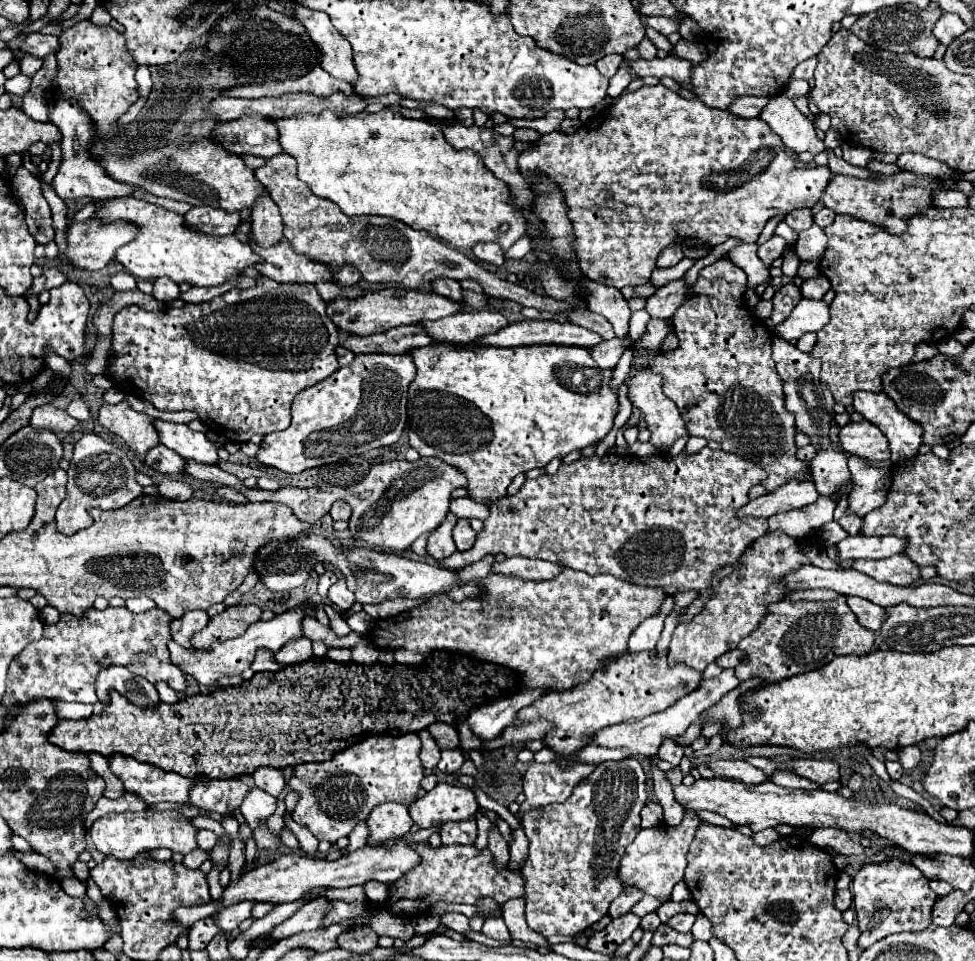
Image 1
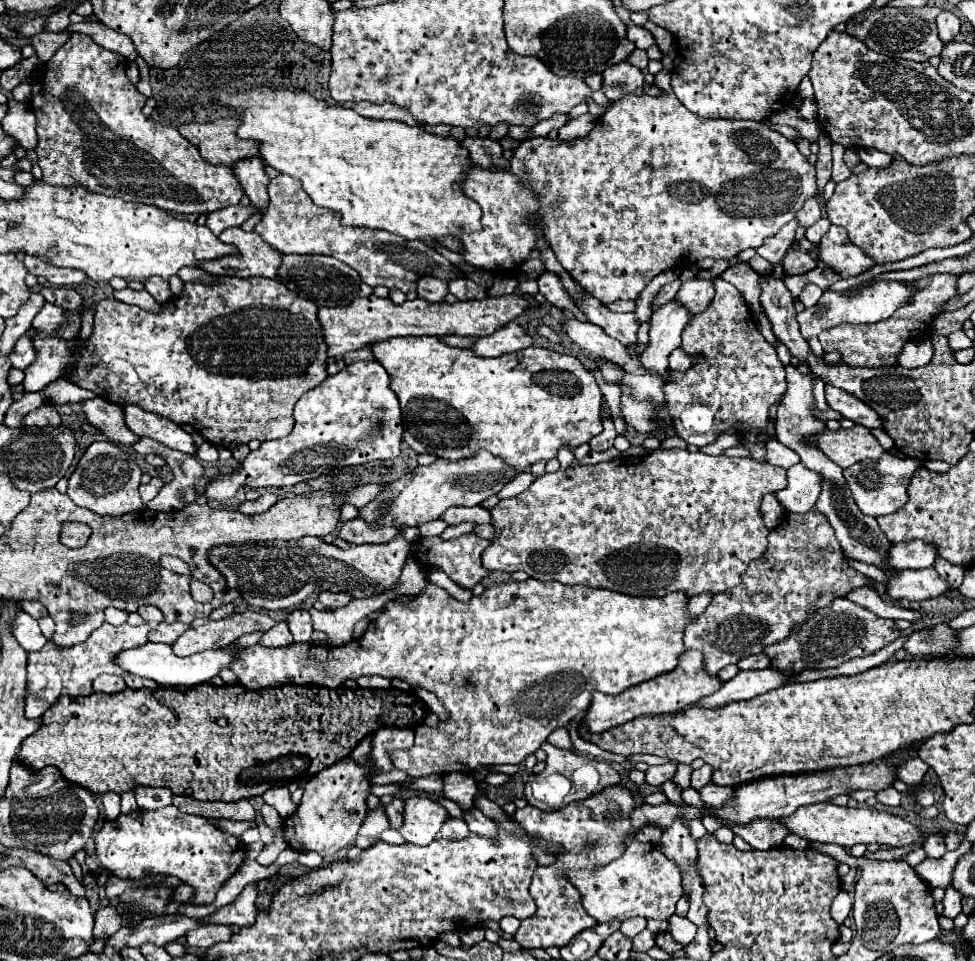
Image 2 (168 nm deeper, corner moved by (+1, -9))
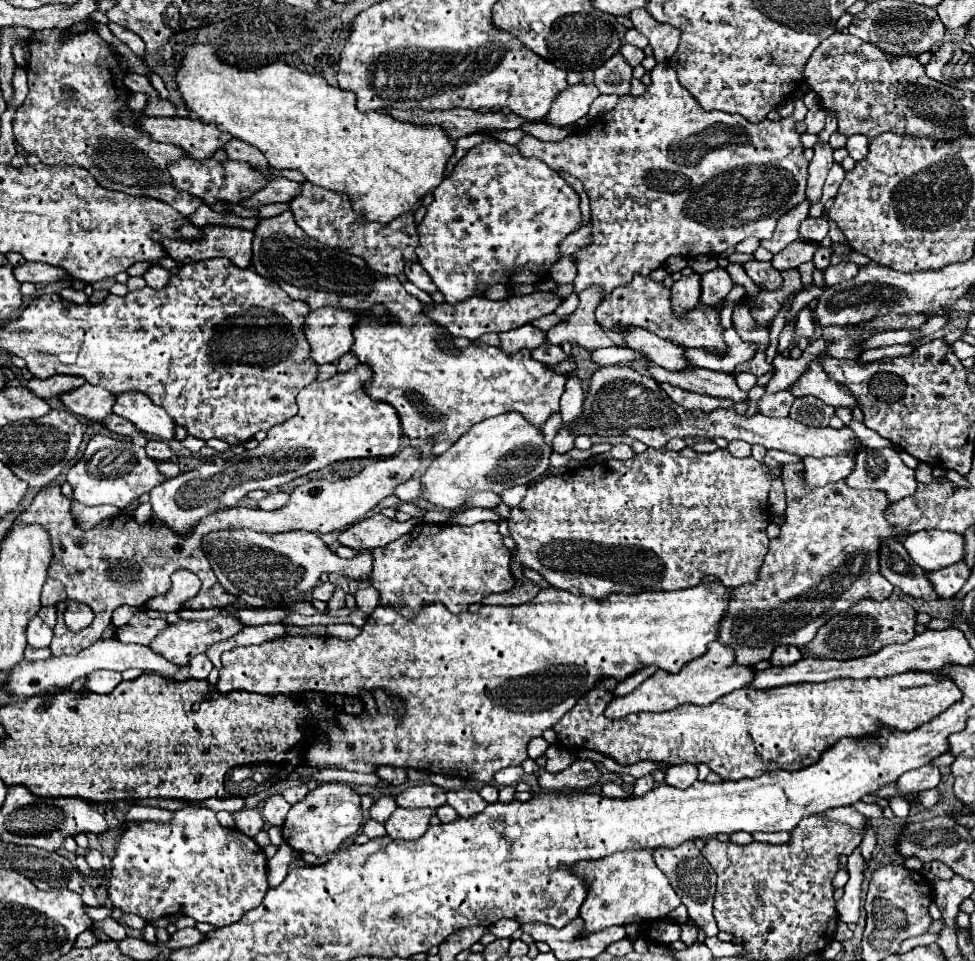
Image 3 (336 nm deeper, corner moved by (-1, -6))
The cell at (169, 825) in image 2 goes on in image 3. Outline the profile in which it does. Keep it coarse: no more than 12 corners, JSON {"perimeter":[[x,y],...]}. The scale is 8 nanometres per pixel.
{"perimeter":[[212,809],[128,821],[110,901],[226,927],[258,907],[266,857]]}

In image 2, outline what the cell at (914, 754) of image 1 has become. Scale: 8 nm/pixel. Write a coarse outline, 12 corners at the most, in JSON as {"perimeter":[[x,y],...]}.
{"perimeter":[[929,834],[923,848],[939,859],[947,851],[944,838]]}

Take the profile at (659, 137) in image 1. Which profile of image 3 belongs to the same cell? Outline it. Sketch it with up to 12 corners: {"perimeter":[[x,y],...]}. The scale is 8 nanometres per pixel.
{"perimeter":[[670,65],[520,155],[582,181],[574,291],[772,237],[792,117],[704,111]]}

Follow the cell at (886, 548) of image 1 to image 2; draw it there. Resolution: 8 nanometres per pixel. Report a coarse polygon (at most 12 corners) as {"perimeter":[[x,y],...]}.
{"perimeter":[[924,540],[898,542],[890,564],[898,570],[930,568],[938,548]]}

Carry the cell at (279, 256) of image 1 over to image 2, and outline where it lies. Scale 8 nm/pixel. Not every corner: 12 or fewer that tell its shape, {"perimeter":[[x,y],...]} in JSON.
{"perimeter":[[226,228],[238,254],[200,262],[210,274],[274,278],[282,254],[256,232]]}

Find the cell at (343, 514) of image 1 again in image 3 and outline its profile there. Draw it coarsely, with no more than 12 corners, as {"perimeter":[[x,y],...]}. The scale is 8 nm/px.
{"perimeter":[[374,515],[340,533],[338,543],[376,549],[410,533],[406,523]]}

